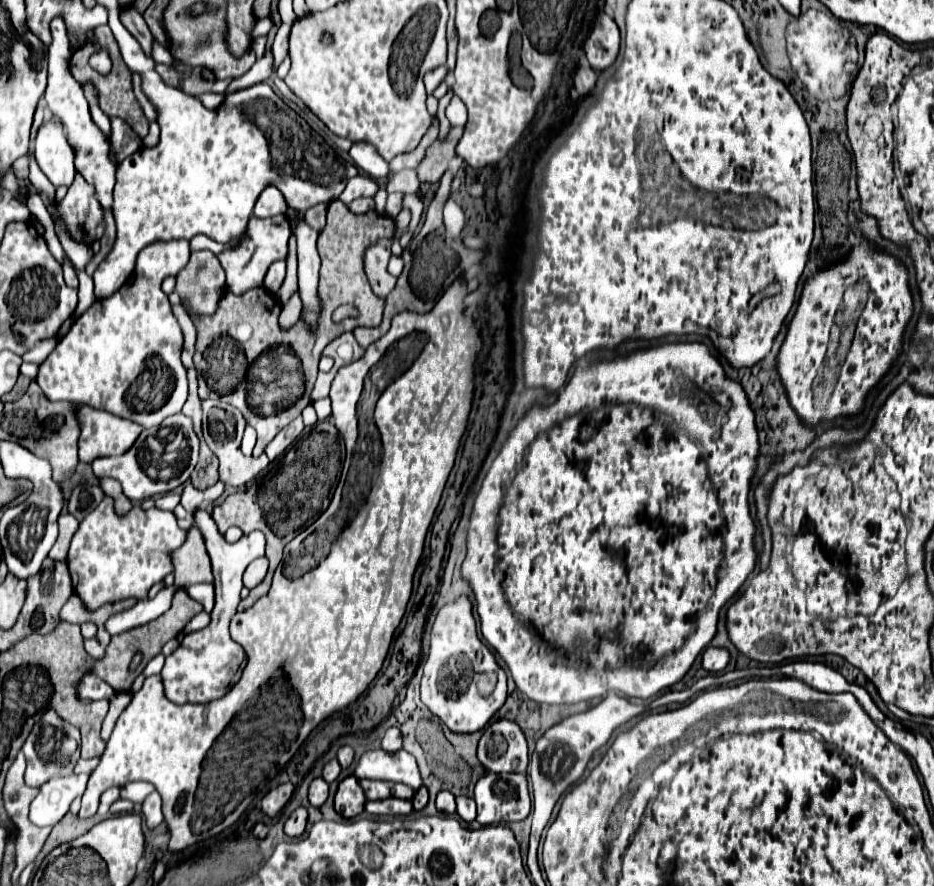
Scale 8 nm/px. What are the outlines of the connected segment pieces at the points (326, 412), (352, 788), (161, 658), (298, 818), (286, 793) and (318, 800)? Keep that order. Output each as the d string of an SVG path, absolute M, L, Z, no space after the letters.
M329 396L316 401L313 406L319 420L323 420L331 415L331 400Z
M355 775L345 777L339 783L337 793L335 793L335 811L339 815L351 819L351 817L357 817L359 813L363 813L365 803L367 803L367 797L365 797L357 777Z
M159 653L155 659L151 659L151 661L147 663L147 667L143 669L143 675L145 675L145 677L149 677L149 675L159 673L159 671L161 671L161 667L163 667L163 663L165 663L165 655L163 655L163 653Z
M299 807L291 813L291 817L285 821L285 833L289 837L299 837L303 835L305 831L305 825L307 825L307 809L305 807Z
M283 783L283 785L277 785L275 789L271 789L263 799L261 799L261 811L269 817L275 817L283 807L285 803L291 799L295 787L291 783Z
M321 777L313 779L309 785L309 803L313 807L321 807L327 801L327 795L329 795L329 785Z

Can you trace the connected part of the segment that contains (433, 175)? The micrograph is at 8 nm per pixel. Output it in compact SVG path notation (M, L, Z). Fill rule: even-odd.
M451 127L445 141L437 139L427 147L425 159L417 167L417 177L421 183L437 183L447 169L449 159L455 157L455 145L463 133L463 127Z

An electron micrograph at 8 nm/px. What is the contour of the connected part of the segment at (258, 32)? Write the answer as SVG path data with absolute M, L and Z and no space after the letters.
M271 15L257 20L256 25L252 31L252 37L256 38L258 36L267 35L271 27L273 26Z

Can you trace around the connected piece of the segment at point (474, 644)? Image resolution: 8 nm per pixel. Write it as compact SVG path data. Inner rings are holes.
M465 595L439 609L431 629L431 649L421 679L421 701L455 733L473 733L483 729L507 697L505 671L497 665L493 653L479 641L471 609L473 605ZM485 669L497 673L497 685L487 697L477 689L477 675L485 673Z

